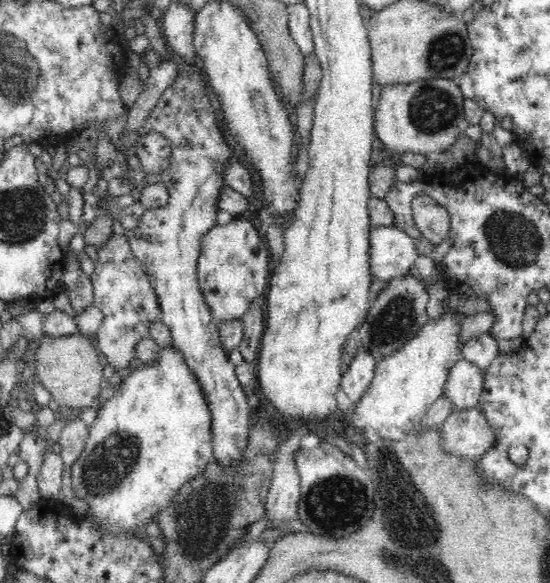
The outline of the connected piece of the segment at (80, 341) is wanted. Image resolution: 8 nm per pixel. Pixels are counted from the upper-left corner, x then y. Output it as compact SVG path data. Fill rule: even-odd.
M76 333L52 338L42 334L33 348L36 351L32 356L36 358L37 380L62 407L80 412L92 407L94 400L104 392L104 366L100 363L92 337Z

